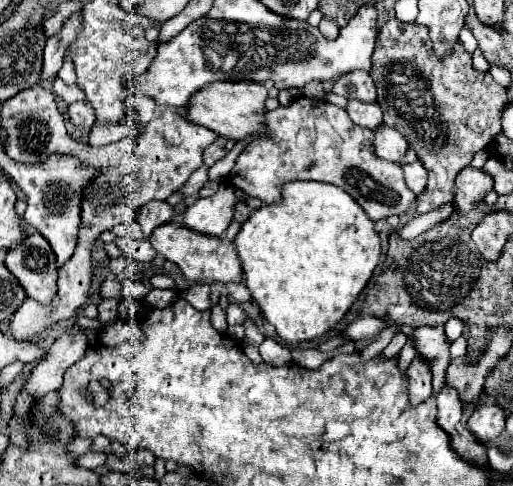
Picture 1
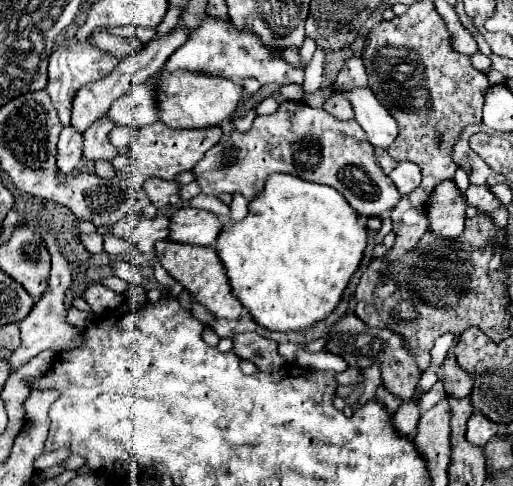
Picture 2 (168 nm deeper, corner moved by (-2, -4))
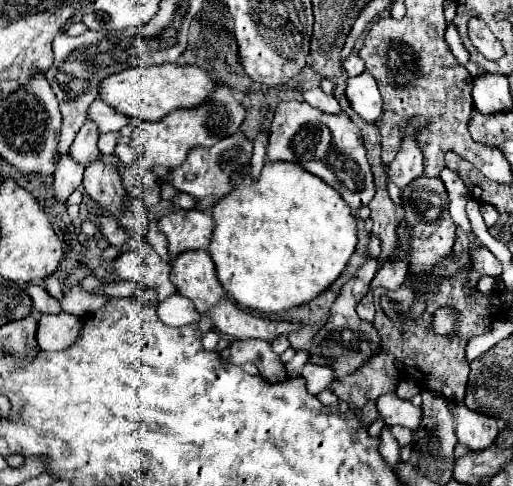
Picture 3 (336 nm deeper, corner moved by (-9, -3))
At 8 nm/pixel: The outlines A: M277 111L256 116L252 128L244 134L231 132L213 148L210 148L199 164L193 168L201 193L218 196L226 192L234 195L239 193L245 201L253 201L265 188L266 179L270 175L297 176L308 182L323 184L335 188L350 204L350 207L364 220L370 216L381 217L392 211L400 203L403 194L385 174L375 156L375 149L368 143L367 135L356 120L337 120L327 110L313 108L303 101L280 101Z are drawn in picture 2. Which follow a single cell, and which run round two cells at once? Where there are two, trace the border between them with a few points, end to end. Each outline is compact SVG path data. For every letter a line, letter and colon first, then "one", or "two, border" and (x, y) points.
A: one

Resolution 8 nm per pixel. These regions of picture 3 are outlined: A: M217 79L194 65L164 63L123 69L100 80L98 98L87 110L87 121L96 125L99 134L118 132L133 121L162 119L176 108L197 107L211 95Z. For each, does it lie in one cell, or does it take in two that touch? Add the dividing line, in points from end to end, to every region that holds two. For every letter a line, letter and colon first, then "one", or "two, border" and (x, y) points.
A: two, border (97, 98), (112, 106), (119, 113), (126, 115), (132, 121)

